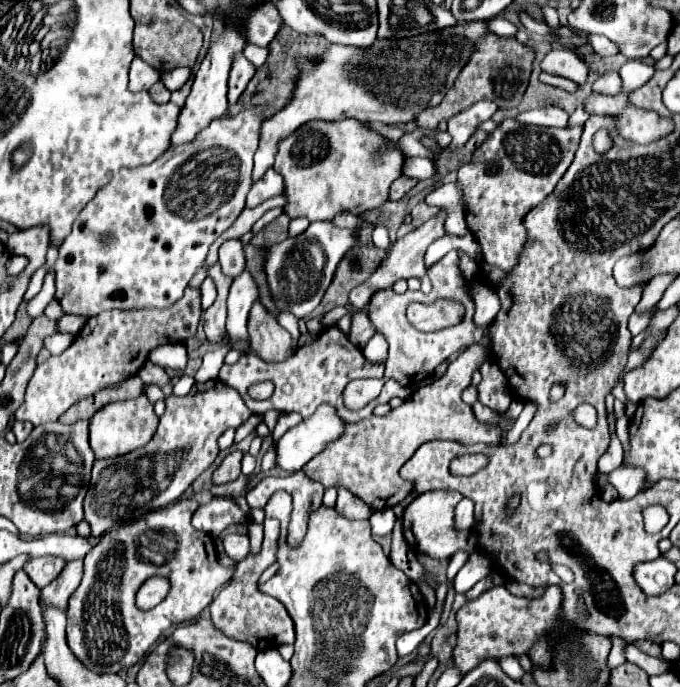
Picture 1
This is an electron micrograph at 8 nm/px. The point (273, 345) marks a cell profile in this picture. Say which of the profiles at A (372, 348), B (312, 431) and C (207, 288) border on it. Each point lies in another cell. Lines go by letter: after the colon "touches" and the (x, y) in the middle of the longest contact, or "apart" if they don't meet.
A: apart
B: apart
C: apart

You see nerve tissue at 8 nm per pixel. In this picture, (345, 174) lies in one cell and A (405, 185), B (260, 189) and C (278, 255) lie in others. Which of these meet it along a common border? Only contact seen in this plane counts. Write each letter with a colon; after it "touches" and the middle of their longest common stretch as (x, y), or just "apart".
A: touches (391, 185)
B: touches (281, 176)
C: touches (321, 221)

